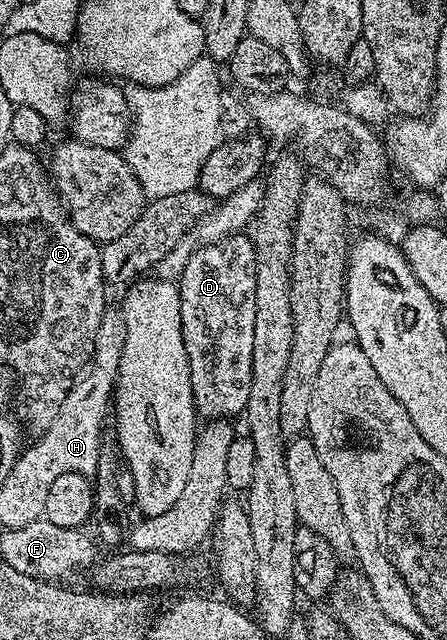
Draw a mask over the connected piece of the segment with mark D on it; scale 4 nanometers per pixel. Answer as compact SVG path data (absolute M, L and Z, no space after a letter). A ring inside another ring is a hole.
M238 235L229 241L211 243L196 250L176 281L194 406L202 419L218 419L226 415L222 413L241 414L250 390L258 260L249 236Z

